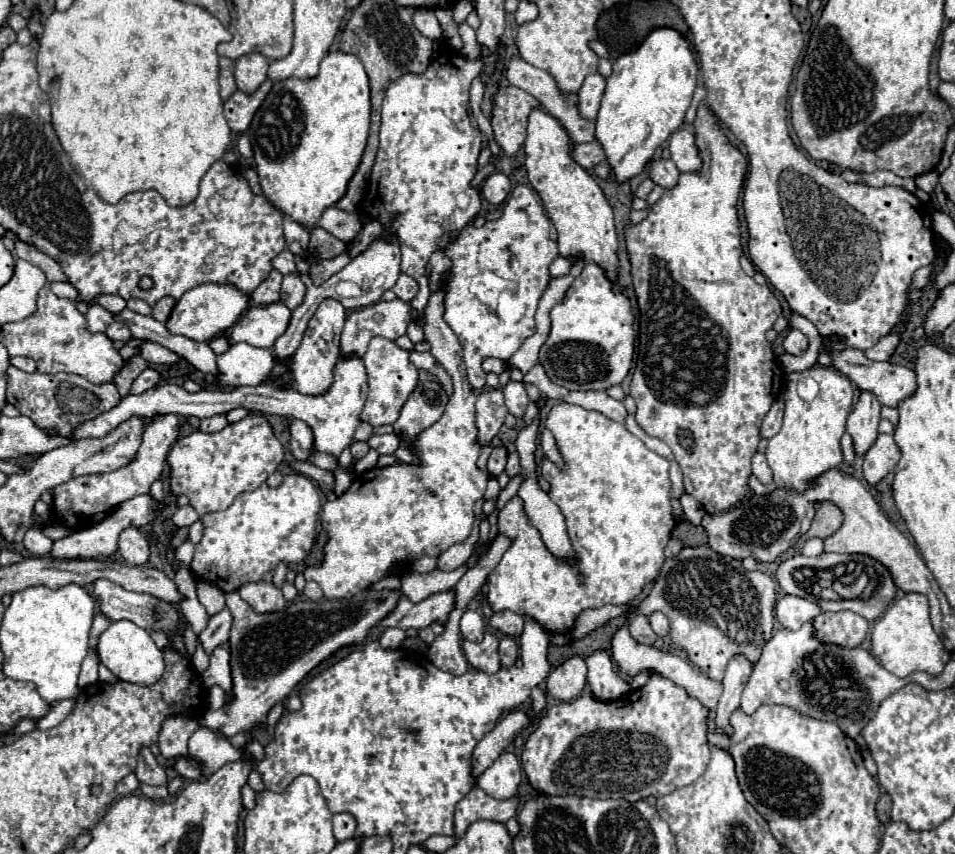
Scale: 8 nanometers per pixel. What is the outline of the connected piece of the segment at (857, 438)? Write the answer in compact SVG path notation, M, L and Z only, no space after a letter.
M861 392L855 410L847 418L847 432L853 436L855 452L865 454L865 448L873 444L873 436L877 436L877 422L881 418L881 404L871 392Z

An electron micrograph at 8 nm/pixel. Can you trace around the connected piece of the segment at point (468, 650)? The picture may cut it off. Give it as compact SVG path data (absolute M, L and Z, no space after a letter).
M487 632L481 642L465 640L463 642L463 654L475 670L483 670L483 672L493 674L501 668L499 654L497 654L497 644L499 644L499 638L491 632Z

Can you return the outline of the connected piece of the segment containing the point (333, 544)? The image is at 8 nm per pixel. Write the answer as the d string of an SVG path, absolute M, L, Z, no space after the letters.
M435 292L429 298L425 308L425 340L431 344L431 354L443 364L443 368L453 378L453 394L447 402L445 414L429 428L421 430L413 444L411 454L421 464L397 462L385 468L369 468L363 474L357 474L345 494L337 496L331 502L325 502L321 512L321 526L327 532L329 540L323 546L323 562L319 566L305 568L305 580L313 580L321 586L325 598L351 598L371 584L383 580L389 574L399 574L401 564L409 564L421 556L439 558L453 544L465 542L473 528L473 504L483 498L487 488L487 472L477 468L479 442L475 426L475 390L467 382L467 372L463 364L463 352L457 336L443 320L443 292Z

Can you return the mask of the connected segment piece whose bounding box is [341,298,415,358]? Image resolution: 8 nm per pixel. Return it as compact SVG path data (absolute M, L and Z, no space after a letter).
M395 298L393 302L379 300L363 310L349 314L341 334L341 356L363 358L367 344L373 336L403 336L407 326L415 318L411 316L411 304Z

